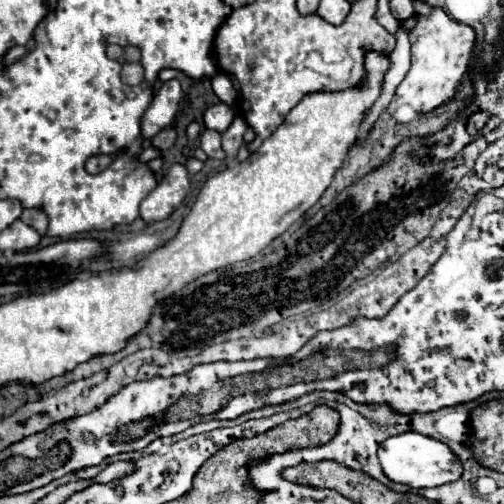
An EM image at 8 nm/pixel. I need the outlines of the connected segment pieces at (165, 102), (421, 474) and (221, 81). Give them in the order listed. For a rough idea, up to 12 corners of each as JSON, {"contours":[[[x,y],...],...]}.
{"contours":[[[176,78],[162,84],[140,122],[144,138],[174,122],[182,98]],[[418,432],[386,438],[388,480],[434,488],[462,476],[446,444]],[[226,74],[212,78],[212,90],[224,104],[234,104],[236,90]]]}

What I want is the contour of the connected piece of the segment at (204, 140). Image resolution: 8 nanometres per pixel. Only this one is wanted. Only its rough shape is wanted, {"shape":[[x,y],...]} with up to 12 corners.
{"shape":[[204,130],[200,148],[208,158],[226,158],[216,130]]}

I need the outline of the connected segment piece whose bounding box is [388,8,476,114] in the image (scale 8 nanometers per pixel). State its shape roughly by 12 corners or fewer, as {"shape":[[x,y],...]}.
{"shape":[[444,10],[418,16],[412,68],[390,112],[426,114],[450,100],[474,30]]}

